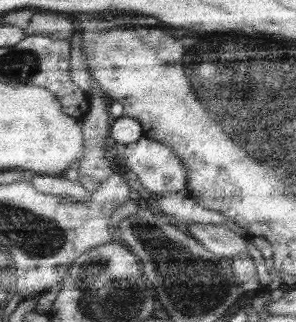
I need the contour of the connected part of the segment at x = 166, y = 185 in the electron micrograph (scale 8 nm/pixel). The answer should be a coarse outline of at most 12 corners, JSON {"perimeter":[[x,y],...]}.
{"perimeter":[[142,138],[126,154],[150,198],[188,190],[188,170],[162,142]]}

